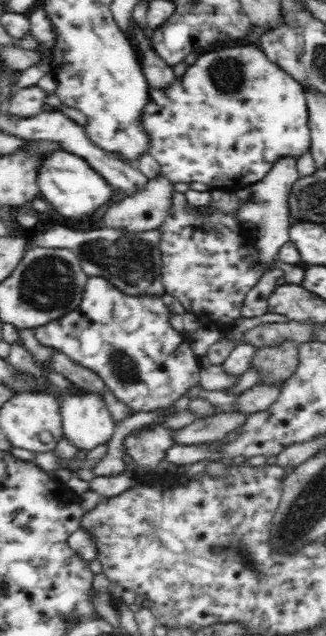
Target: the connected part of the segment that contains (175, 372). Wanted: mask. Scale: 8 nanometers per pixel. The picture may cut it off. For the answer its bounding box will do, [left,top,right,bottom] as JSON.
[34,277,201,412]

